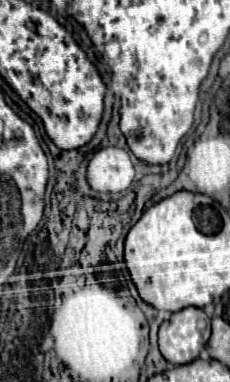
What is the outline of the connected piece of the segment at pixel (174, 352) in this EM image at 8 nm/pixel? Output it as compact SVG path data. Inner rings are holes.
M189 307L189 309L173 313L171 319L161 323L161 327L159 327L159 349L161 349L161 355L173 365L185 365L185 363L195 361L199 357L201 349L205 347L207 339L209 339L209 333L211 333L209 325L211 325L211 319L199 307Z

